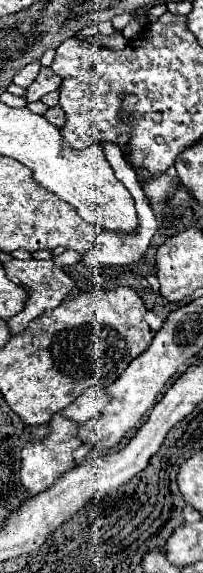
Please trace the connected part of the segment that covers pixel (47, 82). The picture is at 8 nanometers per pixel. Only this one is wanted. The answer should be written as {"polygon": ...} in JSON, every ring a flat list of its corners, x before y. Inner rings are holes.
{"polygon":[[41,67,39,77,33,81,33,85,27,87,25,101,27,101,27,103,39,101,43,95,47,95,47,93,51,93,51,91,57,91,59,85,61,85,61,77,55,75,51,67]]}

